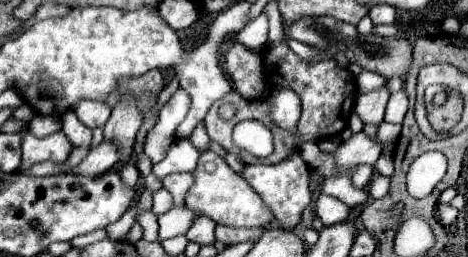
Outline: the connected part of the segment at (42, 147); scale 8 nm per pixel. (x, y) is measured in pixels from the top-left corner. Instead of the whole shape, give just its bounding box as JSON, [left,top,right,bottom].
[21,131,73,171]

